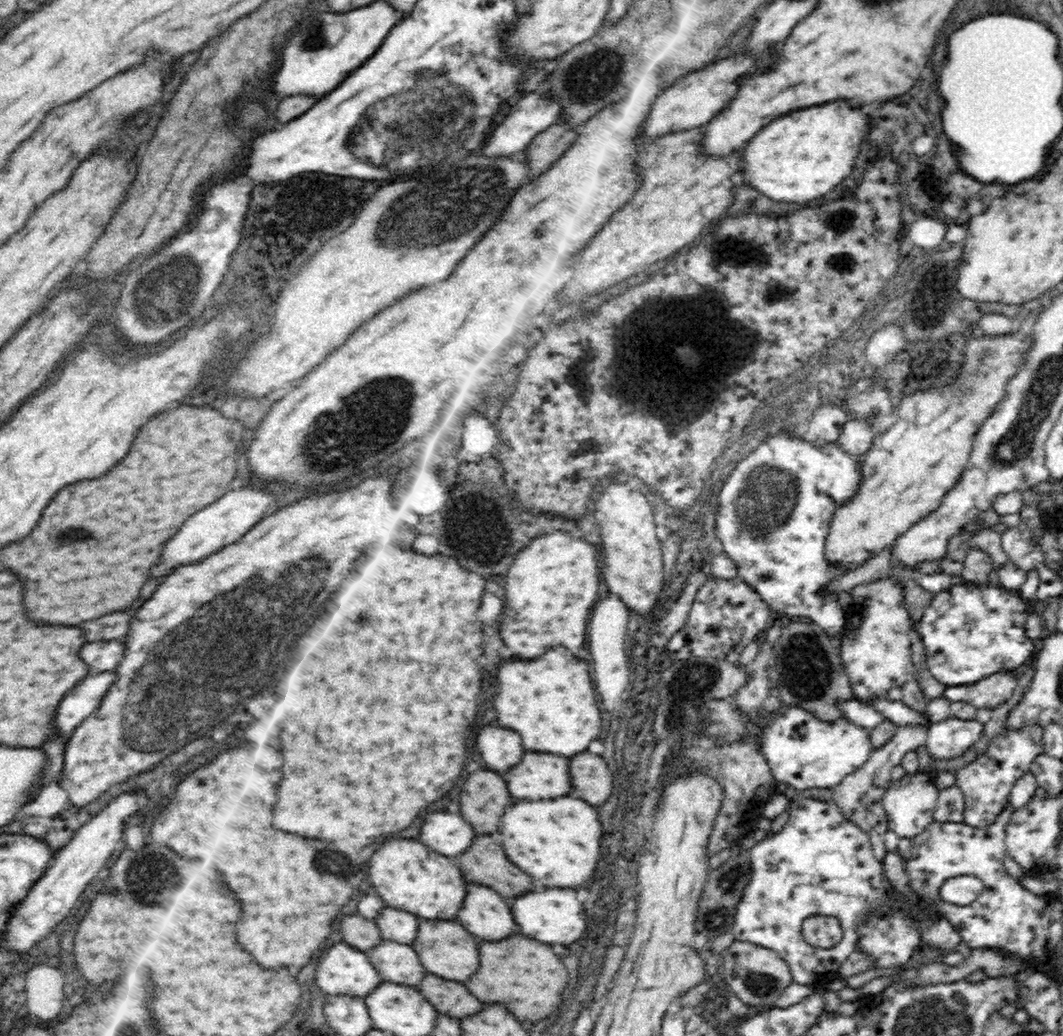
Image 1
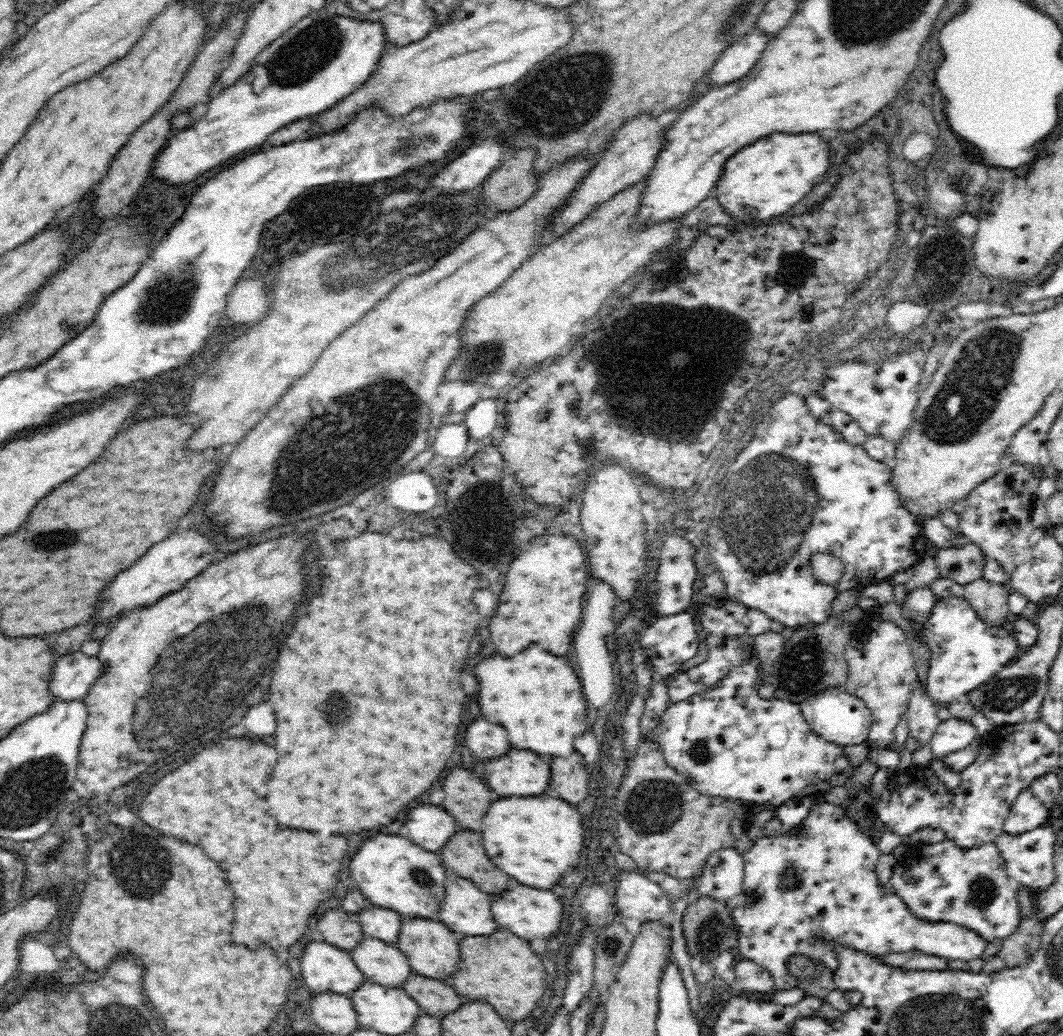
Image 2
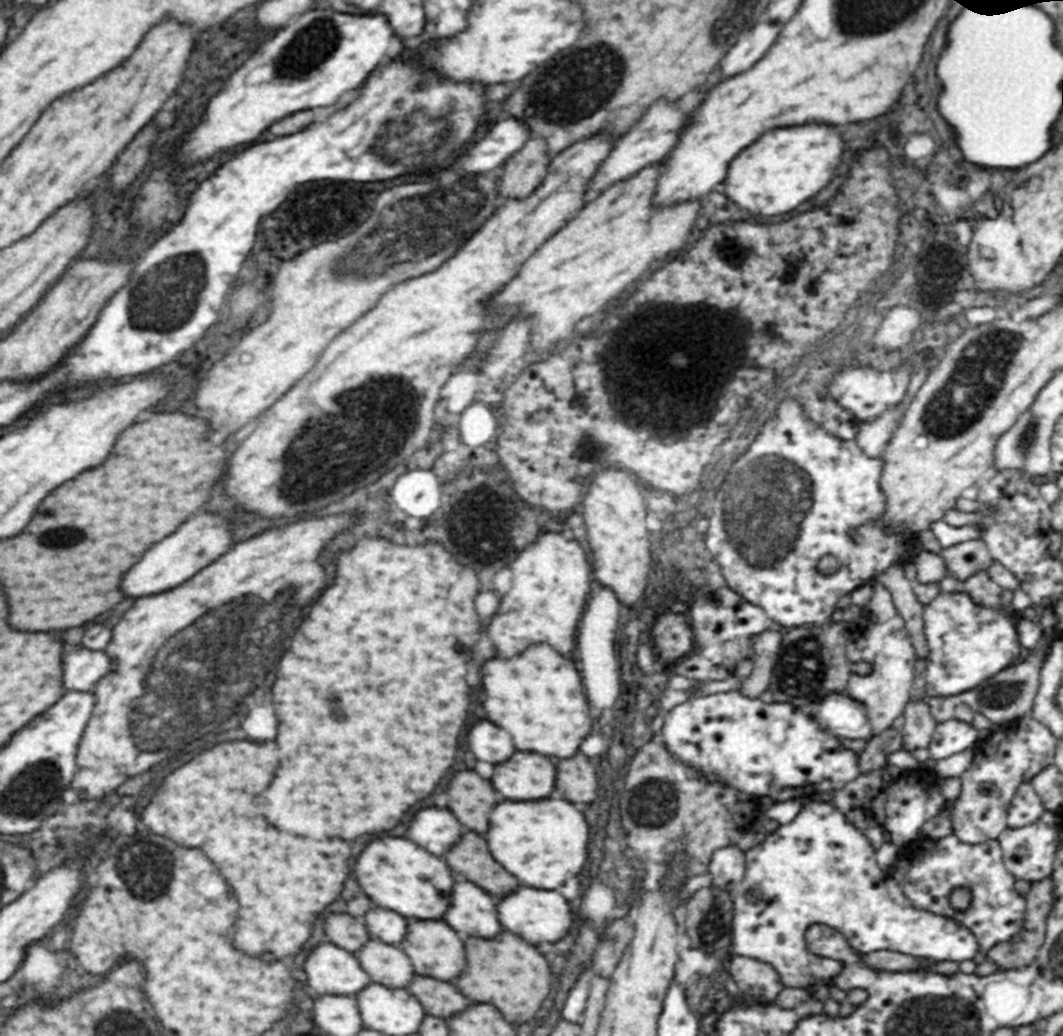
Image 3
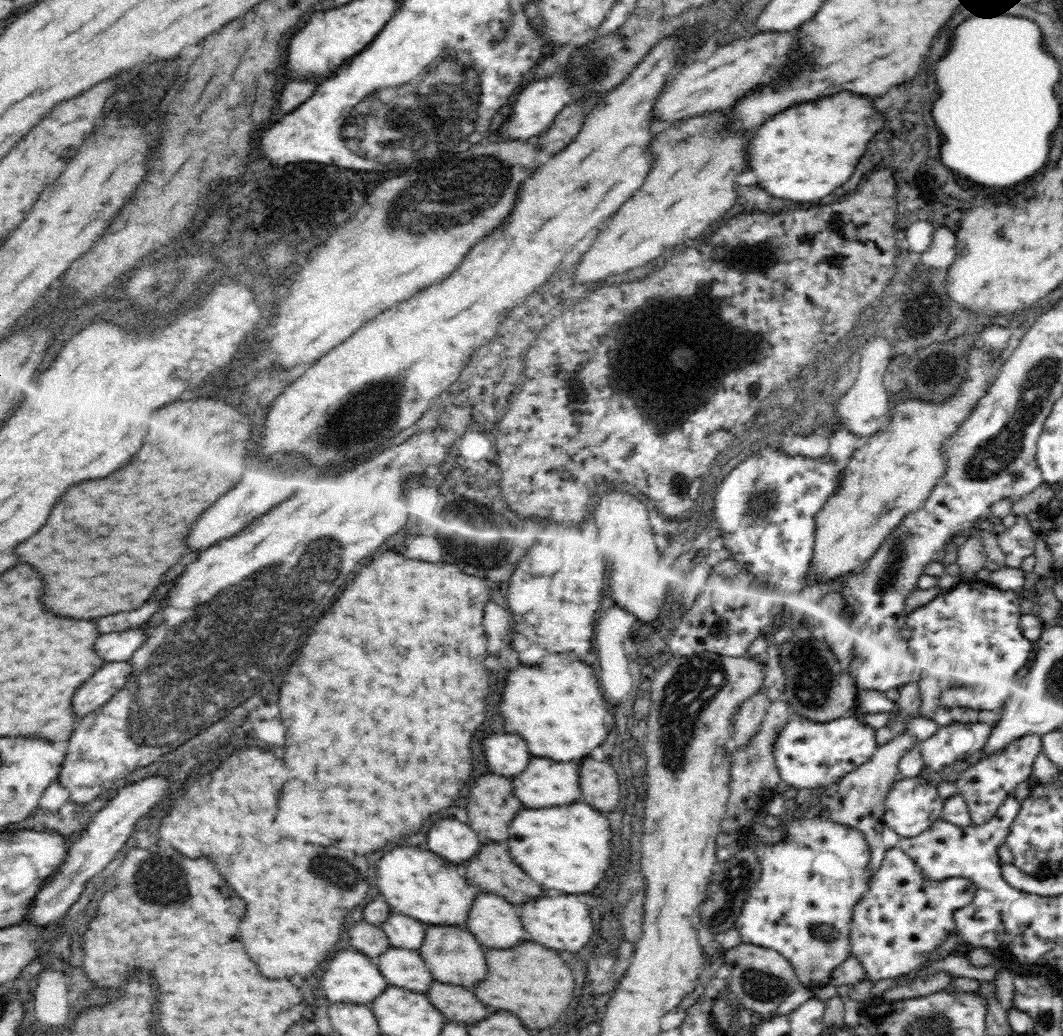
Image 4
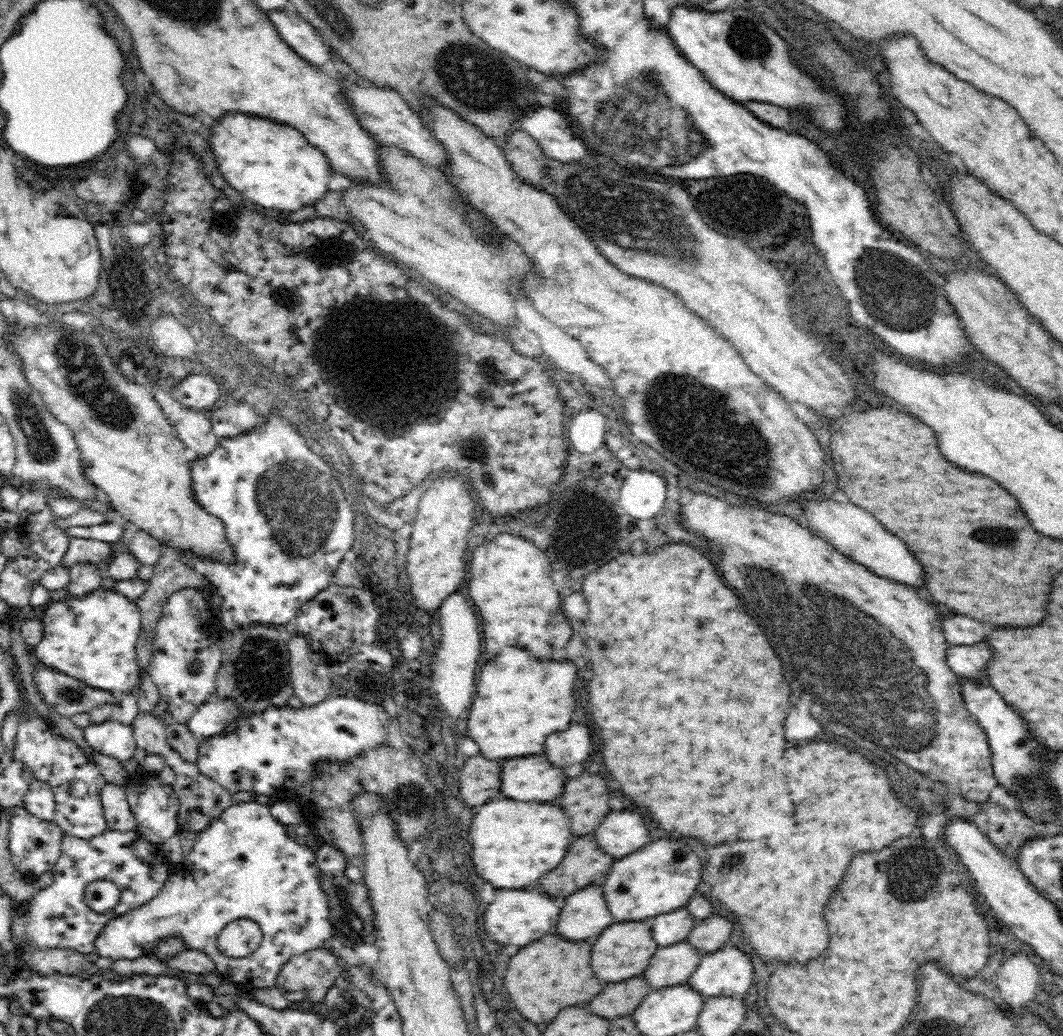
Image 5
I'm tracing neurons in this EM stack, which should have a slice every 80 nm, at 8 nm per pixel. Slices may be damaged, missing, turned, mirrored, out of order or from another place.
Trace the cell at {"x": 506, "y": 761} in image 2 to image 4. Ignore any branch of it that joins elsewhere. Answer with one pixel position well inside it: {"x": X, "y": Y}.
{"x": 546, "y": 784}

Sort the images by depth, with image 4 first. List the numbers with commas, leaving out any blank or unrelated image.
4, 1, 5, 3, 2

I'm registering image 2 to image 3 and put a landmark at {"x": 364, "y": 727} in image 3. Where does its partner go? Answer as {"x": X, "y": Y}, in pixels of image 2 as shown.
{"x": 364, "y": 727}

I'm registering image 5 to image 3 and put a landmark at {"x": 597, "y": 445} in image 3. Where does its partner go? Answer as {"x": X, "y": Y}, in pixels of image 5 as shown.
{"x": 465, "y": 445}

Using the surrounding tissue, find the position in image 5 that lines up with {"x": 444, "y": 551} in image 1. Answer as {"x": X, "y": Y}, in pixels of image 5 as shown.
{"x": 620, "y": 554}

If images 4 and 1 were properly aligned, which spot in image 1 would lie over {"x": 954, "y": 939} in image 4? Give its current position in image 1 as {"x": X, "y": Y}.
{"x": 952, "y": 935}

